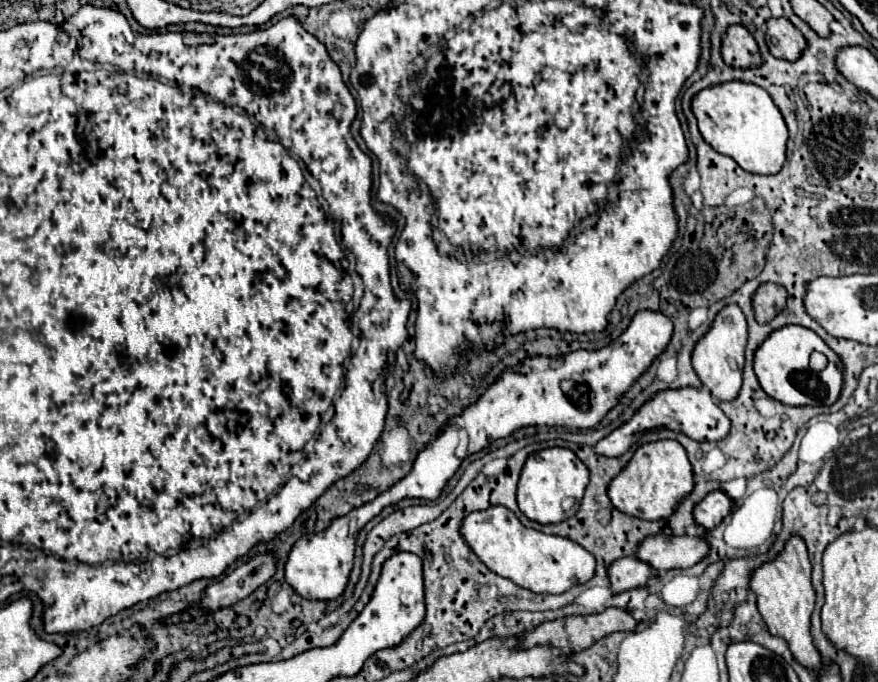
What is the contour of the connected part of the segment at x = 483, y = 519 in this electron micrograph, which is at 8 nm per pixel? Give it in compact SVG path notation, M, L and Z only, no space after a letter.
M505 506L467 514L461 522L461 536L489 570L537 594L563 594L575 584L585 584L595 570L595 558L585 548L569 538L525 528Z

